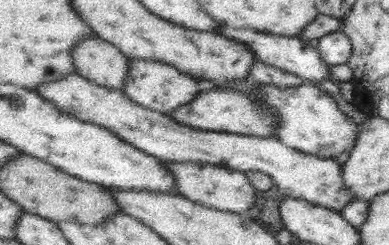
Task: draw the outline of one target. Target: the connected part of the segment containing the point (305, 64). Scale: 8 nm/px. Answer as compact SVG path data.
M225 23L218 29L218 33L234 38L239 42L244 42L244 44L250 46L250 48L256 52L256 56L260 58L260 61L268 65L273 65L282 71L286 71L286 73L297 75L306 82L322 81L322 79L329 79L330 77L330 72L328 72L329 65L322 61L318 50L312 48L307 41L298 39L298 37L282 37L272 33L238 29L238 27L232 27Z

